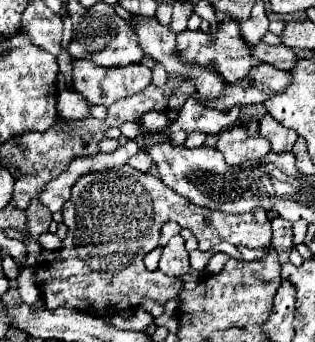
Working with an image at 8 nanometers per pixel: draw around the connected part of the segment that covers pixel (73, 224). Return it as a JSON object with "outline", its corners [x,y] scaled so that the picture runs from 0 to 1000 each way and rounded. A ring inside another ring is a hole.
{"outline":[[[406,480],[254,520],[254,532],[229,544],[229,567],[203,596],[197,626],[216,684],[197,702],[197,725],[171,731],[178,760],[108,784],[114,836],[127,842],[152,906],[203,895],[311,918],[317,930],[425,906],[457,865],[502,889],[559,871],[578,819],[533,813],[508,789],[470,795],[451,766],[470,731],[502,719],[521,649],[559,643],[578,667],[610,673],[635,708],[635,731],[667,731],[692,708],[730,708],[743,719],[768,713],[781,725],[851,725],[863,702],[857,643],[838,614],[717,626],[622,602],[521,544],[502,515],[438,503]]]}

